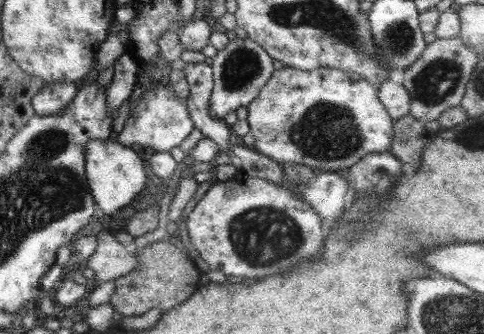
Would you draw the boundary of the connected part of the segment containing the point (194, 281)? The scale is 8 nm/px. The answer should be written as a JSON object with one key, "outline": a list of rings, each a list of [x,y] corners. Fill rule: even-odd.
{"outline":[[[174,240],[157,241],[143,249],[132,246],[130,251],[136,257],[138,265],[128,275],[113,280],[115,292],[108,302],[119,315],[141,315],[149,309],[166,312],[184,303],[199,287],[199,270]]]}

